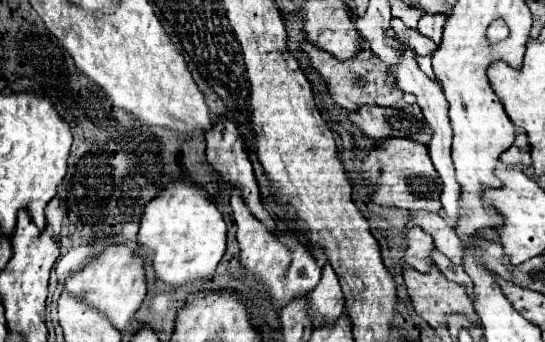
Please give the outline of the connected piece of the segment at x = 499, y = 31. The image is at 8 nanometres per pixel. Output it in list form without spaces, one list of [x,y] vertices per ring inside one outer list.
[[[494,21],[490,27],[488,27],[488,41],[502,41],[508,37],[508,27],[504,21]]]

